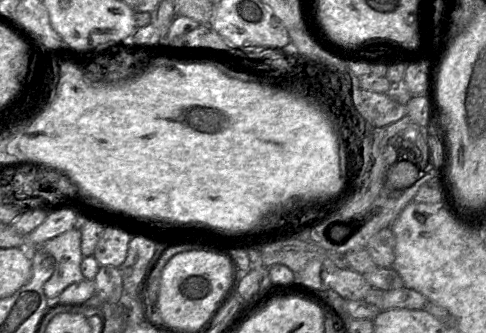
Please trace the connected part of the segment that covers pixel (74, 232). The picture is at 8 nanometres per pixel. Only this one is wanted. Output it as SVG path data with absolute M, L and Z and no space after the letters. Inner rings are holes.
M79 228L70 229L41 244L30 245L30 247L45 250L55 260L53 274L44 284L44 293L49 300L57 299L69 285L85 279L80 268L84 256L81 252Z

